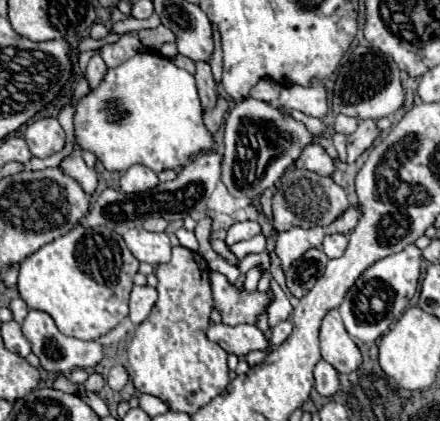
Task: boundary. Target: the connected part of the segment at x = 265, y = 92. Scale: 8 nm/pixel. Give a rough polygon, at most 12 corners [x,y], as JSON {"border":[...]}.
{"border":[[263,78],[251,88],[251,98],[273,104],[281,86]]}

